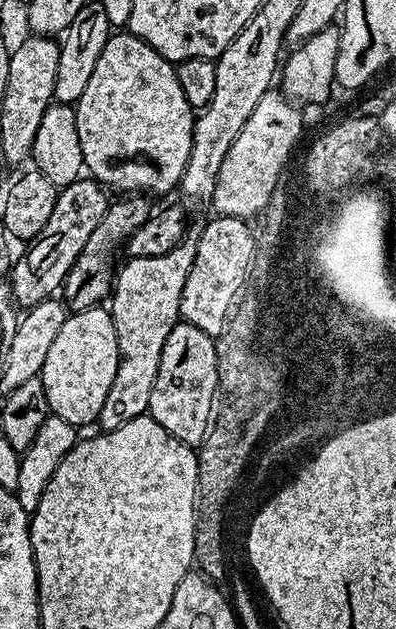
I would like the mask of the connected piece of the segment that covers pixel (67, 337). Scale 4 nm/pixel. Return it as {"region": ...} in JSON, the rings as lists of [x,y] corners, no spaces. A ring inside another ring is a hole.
{"region":[[[104,305],[70,313],[63,328],[59,328],[59,336],[51,343],[39,375],[43,388],[47,388],[51,413],[72,426],[92,427],[103,408],[103,400],[107,400],[107,392],[111,392],[111,380],[115,380],[120,359],[113,316]]]}

